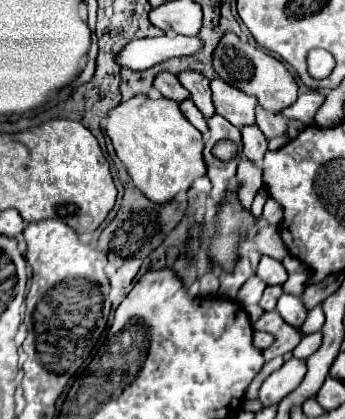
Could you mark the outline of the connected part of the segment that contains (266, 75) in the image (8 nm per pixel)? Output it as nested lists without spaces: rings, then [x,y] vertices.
[[[227,32],[219,46],[213,52],[213,68],[221,80],[227,84],[239,88],[241,92],[247,92],[249,96],[257,98],[257,104],[271,114],[279,114],[283,108],[291,106],[299,96],[299,86],[293,78],[293,74],[285,68],[285,64],[269,54],[265,54],[259,48],[253,48],[251,44],[237,38],[233,32]]]

